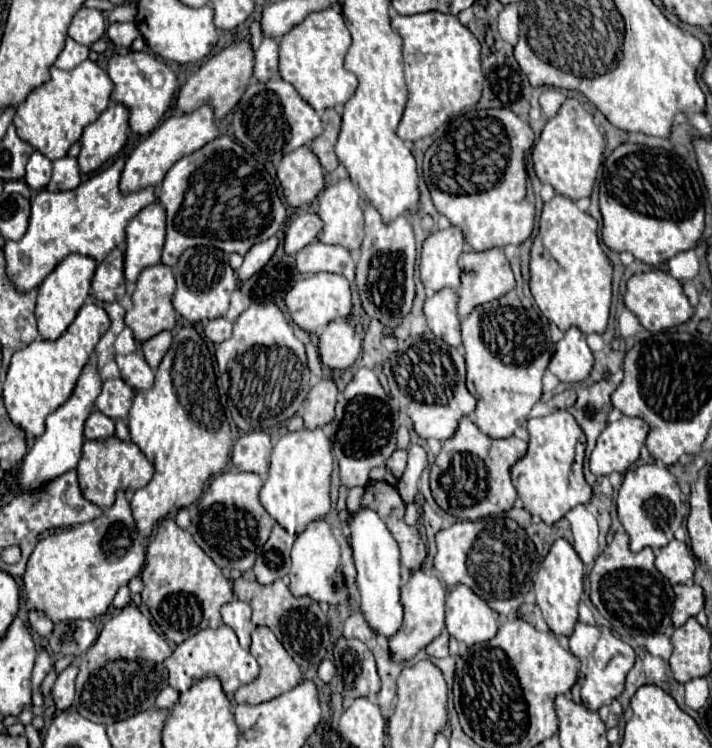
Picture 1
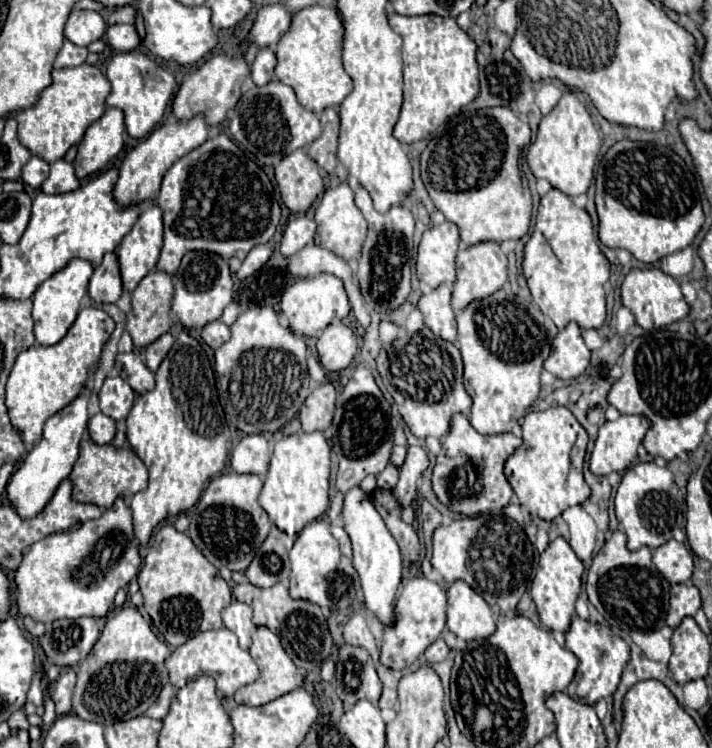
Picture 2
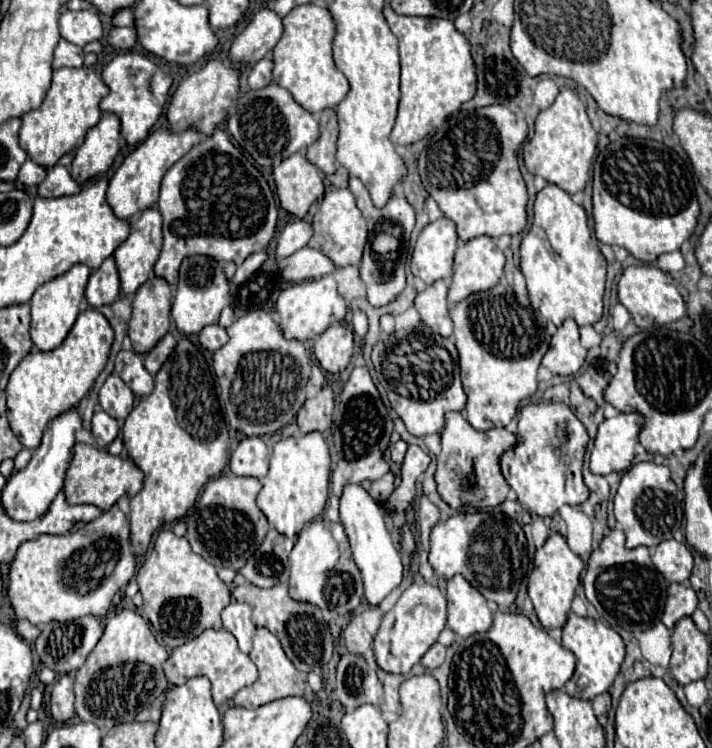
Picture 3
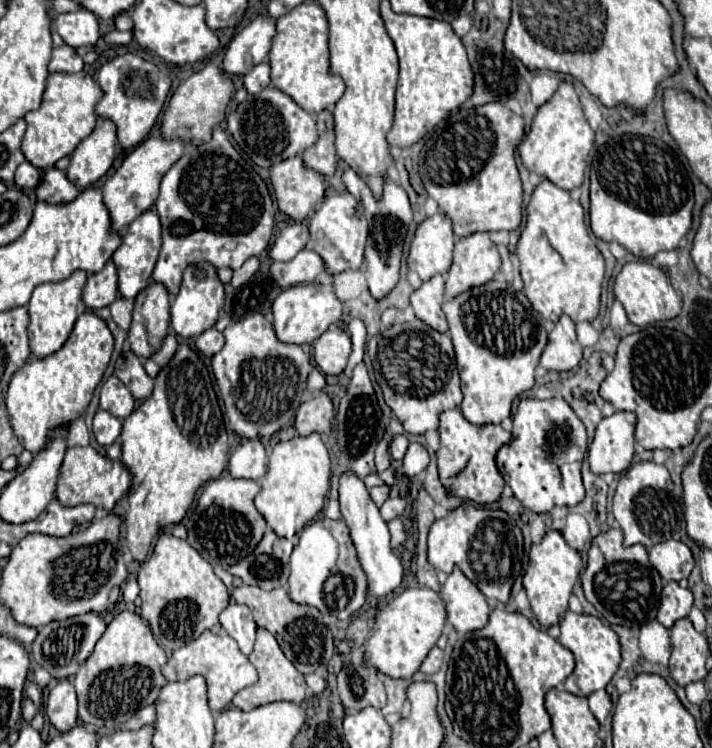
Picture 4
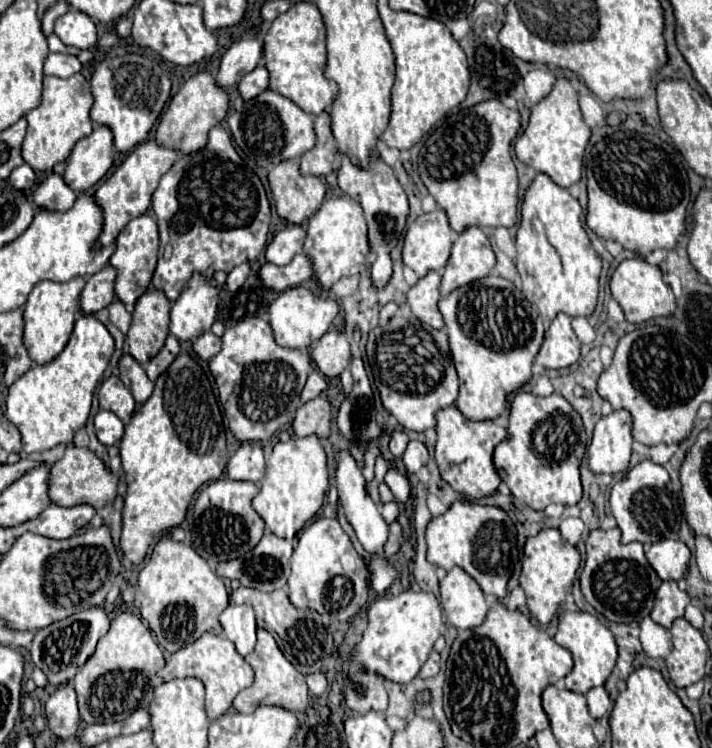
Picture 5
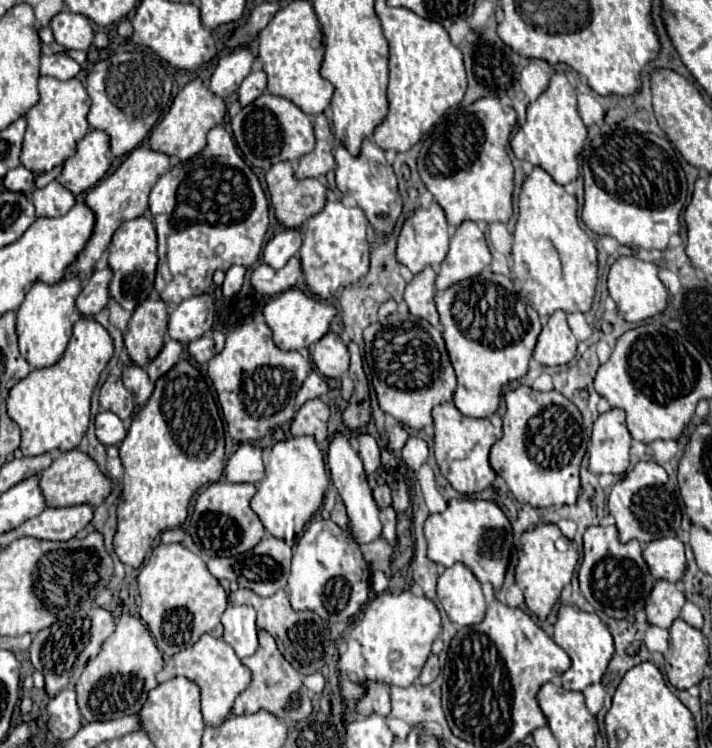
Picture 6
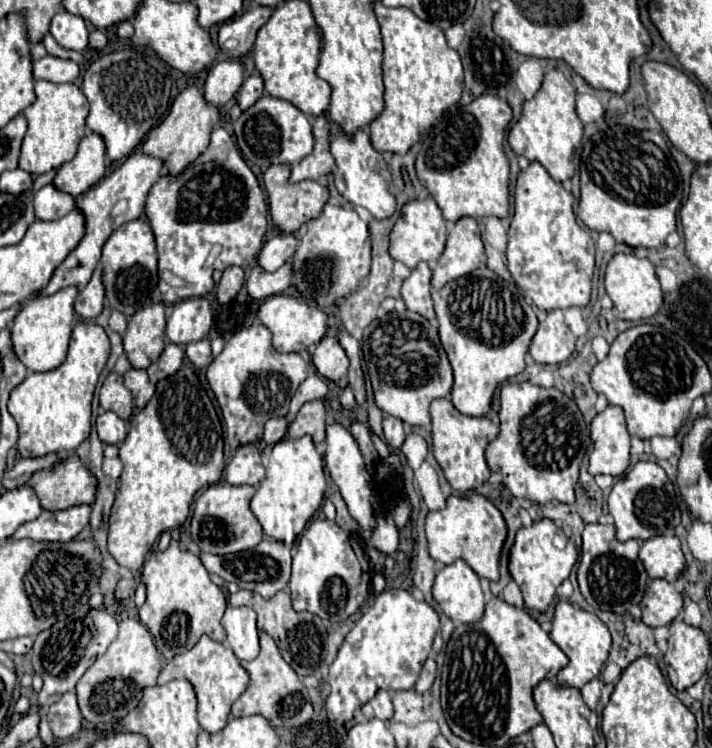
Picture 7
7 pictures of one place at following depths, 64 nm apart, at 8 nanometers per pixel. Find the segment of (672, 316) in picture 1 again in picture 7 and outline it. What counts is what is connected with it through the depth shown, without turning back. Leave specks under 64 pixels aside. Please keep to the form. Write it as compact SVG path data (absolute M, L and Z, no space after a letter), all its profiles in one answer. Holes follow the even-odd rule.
M614 254L606 266L604 286L622 320L650 318L662 306L660 282L658 282L658 278L654 274L654 266L648 258L638 258L634 254Z

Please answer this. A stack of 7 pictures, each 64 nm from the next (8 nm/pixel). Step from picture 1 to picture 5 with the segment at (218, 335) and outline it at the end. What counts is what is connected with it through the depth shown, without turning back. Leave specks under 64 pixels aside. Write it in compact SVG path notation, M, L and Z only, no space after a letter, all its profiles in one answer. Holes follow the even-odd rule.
M212 332L202 334L202 336L200 336L200 338L196 338L196 340L194 340L194 344L192 344L194 352L196 352L202 360L210 360L216 352L220 352L220 346L222 346L220 338L218 338L218 336L214 336Z

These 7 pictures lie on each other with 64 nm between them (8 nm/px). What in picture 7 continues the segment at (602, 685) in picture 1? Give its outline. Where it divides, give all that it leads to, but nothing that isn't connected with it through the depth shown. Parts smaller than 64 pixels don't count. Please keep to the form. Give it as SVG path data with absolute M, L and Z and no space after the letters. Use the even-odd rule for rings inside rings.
M560 600L554 608L550 638L568 656L568 664L558 672L558 682L562 686L574 686L574 688L582 688L586 682L594 680L600 674L600 668L606 662L612 644L606 624L602 624L596 614L586 612L568 600Z

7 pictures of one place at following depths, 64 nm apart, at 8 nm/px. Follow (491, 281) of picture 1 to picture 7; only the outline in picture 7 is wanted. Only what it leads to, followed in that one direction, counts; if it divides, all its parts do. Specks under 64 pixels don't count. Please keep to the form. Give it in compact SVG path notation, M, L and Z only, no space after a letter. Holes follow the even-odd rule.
M464 216L448 232L446 248L432 270L432 286L442 288L446 282L466 276L484 260L486 256L478 224L474 218Z

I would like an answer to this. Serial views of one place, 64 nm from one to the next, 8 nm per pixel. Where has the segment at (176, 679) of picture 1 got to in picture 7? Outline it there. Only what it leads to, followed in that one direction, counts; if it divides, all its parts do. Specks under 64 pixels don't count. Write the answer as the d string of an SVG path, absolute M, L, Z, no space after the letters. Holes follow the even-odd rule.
M202 636L198 640L198 644L192 650L188 650L186 654L176 656L174 664L196 690L198 724L202 726L202 730L220 732L220 728L224 728L224 724L228 722L232 704L240 698L240 694L248 686L248 672L240 666L238 658L234 656L234 652L228 646L214 642L208 636Z

